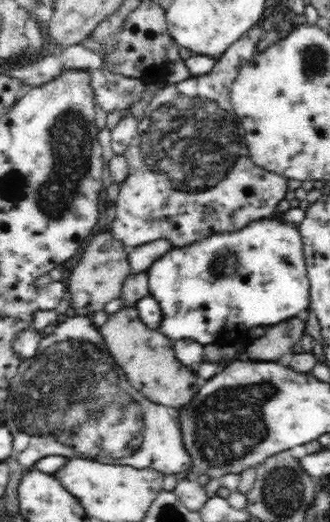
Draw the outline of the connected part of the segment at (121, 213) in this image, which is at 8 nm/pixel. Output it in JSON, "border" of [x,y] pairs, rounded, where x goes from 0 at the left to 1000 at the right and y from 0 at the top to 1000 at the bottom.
{"border":[[[785,54],[770,56],[709,80],[655,113],[627,142],[506,159],[467,176],[458,203],[436,209],[424,251],[373,291],[388,305],[388,331],[361,352],[348,414],[318,437],[318,444],[330,444],[373,473],[391,479],[500,460],[518,473],[552,475],[615,462],[627,452],[724,444],[767,425],[824,420],[836,412],[839,387],[858,383],[870,368],[873,341],[803,320],[773,318],[748,280],[736,280],[736,291],[724,295],[730,272],[742,268],[742,249],[697,193],[697,172],[727,130],[779,100],[785,61]]]}

